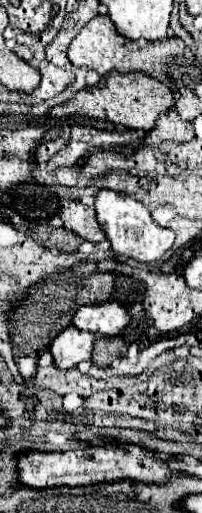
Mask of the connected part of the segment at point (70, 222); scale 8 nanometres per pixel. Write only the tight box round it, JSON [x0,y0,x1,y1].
[61,202,105,242]

